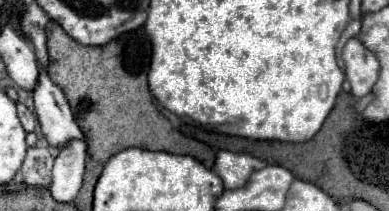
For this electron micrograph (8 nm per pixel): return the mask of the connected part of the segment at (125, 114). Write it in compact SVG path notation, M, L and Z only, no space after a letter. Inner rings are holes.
M57 22L47 24L47 50L49 50L49 78L65 92L73 110L75 122L87 138L87 184L93 186L95 176L103 164L125 148L161 150L169 154L185 154L199 162L213 158L207 144L181 136L171 122L157 110L153 96L147 88L147 78L131 76L121 64L121 46L109 42L105 46L81 46L71 40Z

